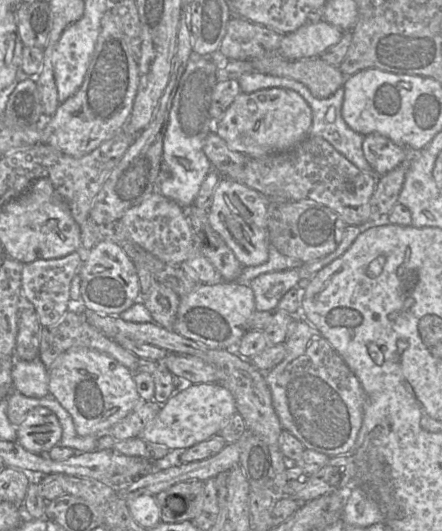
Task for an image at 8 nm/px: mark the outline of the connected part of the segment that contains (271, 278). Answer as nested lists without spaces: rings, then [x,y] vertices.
[[[347,225],[343,238],[334,252],[318,260],[305,262],[300,267],[261,274],[254,278],[250,287],[254,293],[256,311],[277,309],[280,299],[301,281],[310,280],[323,267],[342,256],[362,232],[361,227]]]

